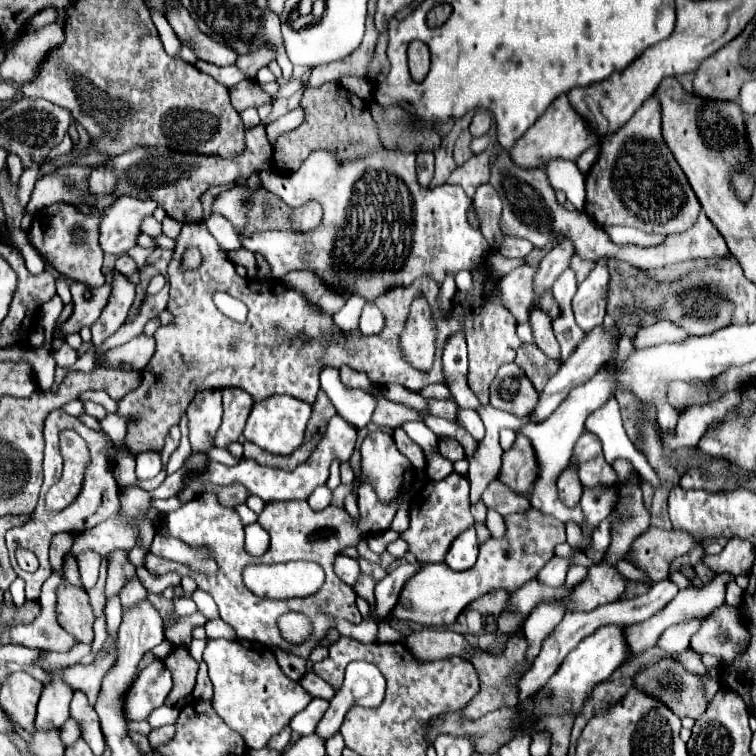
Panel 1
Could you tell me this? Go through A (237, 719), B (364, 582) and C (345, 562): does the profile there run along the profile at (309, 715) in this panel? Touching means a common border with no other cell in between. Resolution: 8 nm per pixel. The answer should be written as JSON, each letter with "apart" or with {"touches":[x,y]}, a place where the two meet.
{"A":{"touches":[300,710]},"B":"apart","C":"apart"}

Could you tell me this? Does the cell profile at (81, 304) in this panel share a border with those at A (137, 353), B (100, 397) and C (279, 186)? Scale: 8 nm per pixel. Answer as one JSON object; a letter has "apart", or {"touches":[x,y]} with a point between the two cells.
{"A":"apart","B":"apart","C":"apart"}

